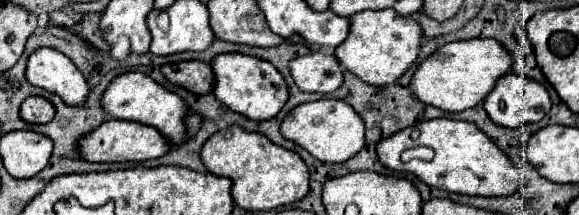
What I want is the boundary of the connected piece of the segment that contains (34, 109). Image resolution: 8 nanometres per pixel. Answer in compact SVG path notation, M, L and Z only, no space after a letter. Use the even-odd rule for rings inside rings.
M42 96L26 98L22 108L20 108L20 116L28 124L46 124L54 118L54 114L56 114L56 108Z

